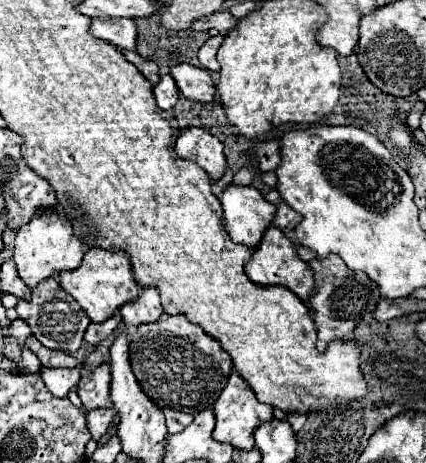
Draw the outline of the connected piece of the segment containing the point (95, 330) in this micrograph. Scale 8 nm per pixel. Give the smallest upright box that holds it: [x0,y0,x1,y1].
[84,315,122,345]

